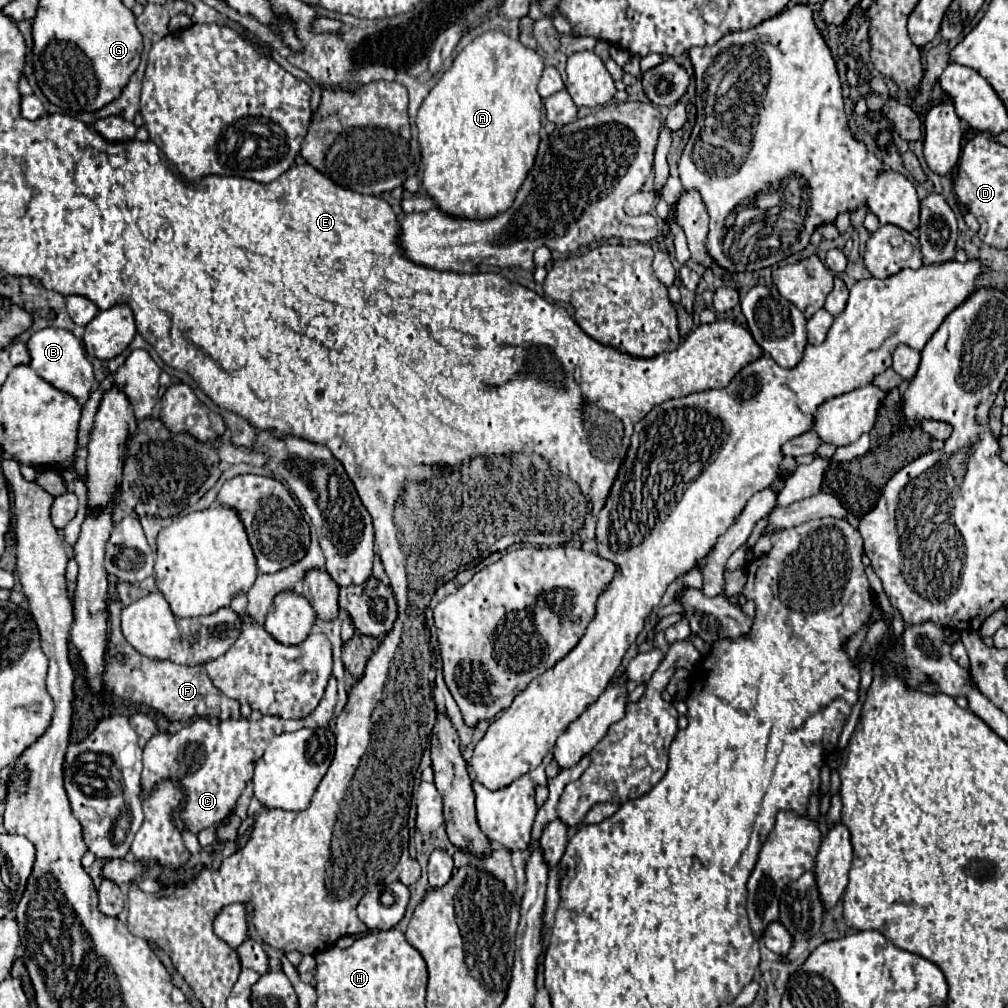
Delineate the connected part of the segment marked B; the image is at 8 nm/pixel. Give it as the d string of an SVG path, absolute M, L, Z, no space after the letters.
M45 327L41 331L35 331L27 341L27 349L29 349L29 357L31 357L29 365L35 369L35 373L39 377L43 377L53 387L73 395L81 405L85 405L85 401L91 393L91 385L95 381L93 365L87 359L81 341L71 331L57 329L57 327Z

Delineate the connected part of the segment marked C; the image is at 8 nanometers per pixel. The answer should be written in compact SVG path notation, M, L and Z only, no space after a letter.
M331 677L325 695L315 707L315 711L297 721L285 721L279 717L261 717L259 721L249 721L241 717L211 725L207 719L197 719L191 725L183 727L179 733L157 733L143 747L143 791L151 793L157 783L165 779L179 781L181 789L185 791L185 827L193 833L213 827L221 823L235 807L237 799L241 797L241 791L245 789L245 783L253 779L255 761L261 759L271 739L287 731L297 731L301 727L327 727L333 715L333 707L337 703L337 696L337 681L335 677Z

